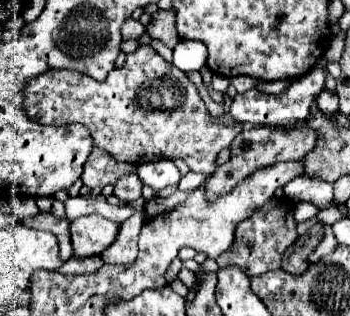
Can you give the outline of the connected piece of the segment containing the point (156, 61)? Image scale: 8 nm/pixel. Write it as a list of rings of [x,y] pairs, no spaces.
[[[141,45],[135,53],[129,53],[127,63],[121,69],[113,69],[103,83],[79,71],[47,71],[31,79],[23,93],[25,111],[31,119],[43,125],[65,125],[69,121],[83,123],[91,131],[95,147],[107,151],[115,161],[145,163],[181,157],[191,171],[211,175],[217,169],[217,153],[223,147],[229,147],[237,135],[231,127],[209,121],[209,109],[187,73],[179,71],[173,63],[167,63],[151,45]]]

